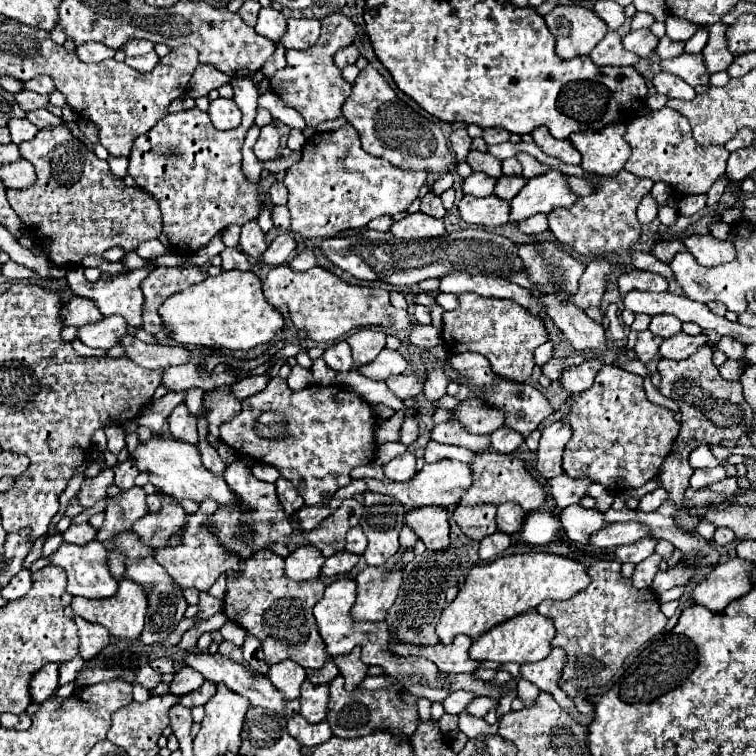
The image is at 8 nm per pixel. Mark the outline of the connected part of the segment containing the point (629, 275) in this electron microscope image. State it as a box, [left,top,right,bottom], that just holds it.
[617,268,667,298]

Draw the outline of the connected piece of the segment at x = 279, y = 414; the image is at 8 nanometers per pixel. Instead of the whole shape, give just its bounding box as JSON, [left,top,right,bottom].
[221,378,375,506]

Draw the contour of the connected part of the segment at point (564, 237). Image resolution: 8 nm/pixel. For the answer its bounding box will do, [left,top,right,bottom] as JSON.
[547,170,653,256]

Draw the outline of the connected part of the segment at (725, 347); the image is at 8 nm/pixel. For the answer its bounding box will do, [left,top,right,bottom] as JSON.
[715,336,745,360]

